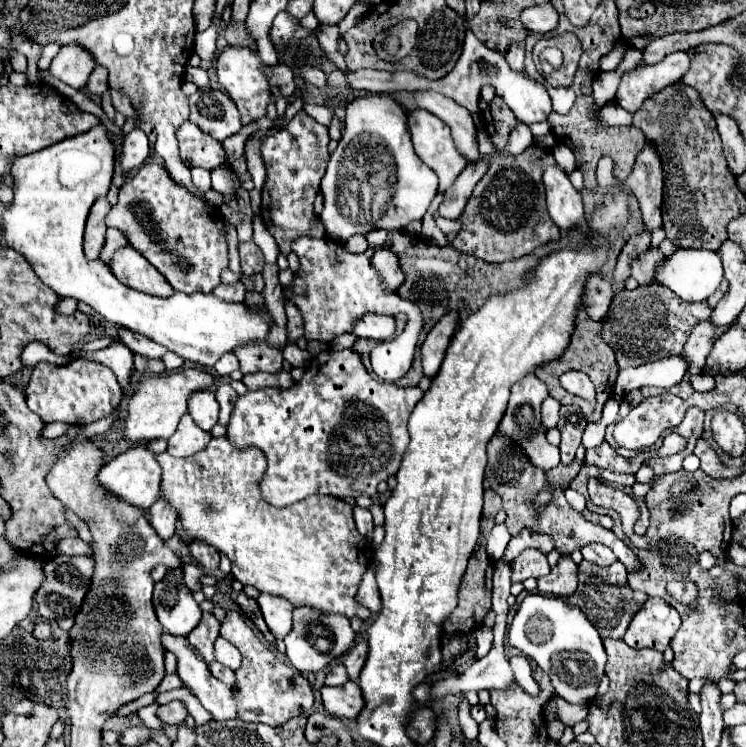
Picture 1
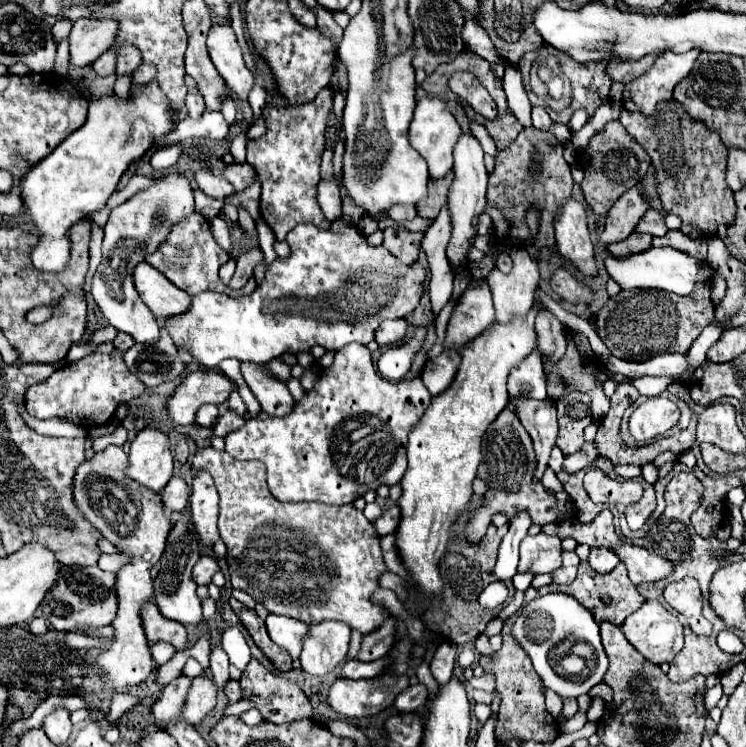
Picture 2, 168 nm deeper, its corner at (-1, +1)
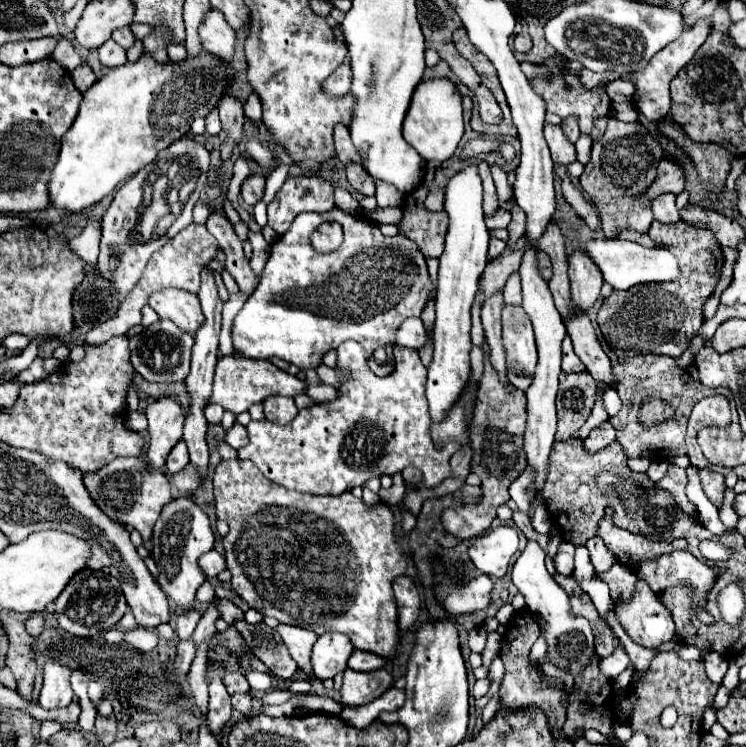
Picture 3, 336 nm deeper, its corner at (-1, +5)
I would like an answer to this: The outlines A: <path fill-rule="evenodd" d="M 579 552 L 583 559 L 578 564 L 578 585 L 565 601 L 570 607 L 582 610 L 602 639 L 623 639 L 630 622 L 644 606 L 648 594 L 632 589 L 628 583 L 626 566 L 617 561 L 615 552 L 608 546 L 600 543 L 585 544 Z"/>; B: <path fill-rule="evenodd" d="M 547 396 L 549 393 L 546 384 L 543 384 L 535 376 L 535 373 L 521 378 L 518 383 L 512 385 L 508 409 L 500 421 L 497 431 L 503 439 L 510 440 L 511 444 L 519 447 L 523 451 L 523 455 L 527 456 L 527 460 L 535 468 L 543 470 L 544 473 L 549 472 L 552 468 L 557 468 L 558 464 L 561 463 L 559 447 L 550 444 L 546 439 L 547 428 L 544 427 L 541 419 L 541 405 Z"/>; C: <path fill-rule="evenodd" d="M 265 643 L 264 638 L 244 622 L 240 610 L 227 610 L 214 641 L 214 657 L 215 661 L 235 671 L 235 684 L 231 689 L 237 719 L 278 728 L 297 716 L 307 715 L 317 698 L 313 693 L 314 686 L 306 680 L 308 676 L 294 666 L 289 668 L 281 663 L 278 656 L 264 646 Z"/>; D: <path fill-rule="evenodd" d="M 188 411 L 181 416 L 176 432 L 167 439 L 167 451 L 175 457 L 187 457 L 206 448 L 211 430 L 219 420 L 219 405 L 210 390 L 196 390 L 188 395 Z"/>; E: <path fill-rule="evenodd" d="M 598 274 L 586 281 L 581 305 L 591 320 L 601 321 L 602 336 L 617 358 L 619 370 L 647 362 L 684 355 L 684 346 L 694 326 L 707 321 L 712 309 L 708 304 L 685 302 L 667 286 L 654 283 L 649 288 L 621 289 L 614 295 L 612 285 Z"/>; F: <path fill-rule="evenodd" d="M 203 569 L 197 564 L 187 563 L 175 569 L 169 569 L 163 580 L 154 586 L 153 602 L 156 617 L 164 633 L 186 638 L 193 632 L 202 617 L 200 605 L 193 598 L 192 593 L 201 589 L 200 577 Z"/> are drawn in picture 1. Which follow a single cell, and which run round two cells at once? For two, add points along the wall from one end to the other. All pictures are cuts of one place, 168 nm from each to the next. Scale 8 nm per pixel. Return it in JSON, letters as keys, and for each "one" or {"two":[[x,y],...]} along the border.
{"A":{"two":[[582,559],[603,566],[617,561]]},"B":"one","C":{"two":[[219,635],[229,641],[239,651],[240,662],[235,671]]},"D":{"two":[[187,411],[203,429],[208,431]]},"E":{"two":[[615,295],[611,299],[606,315],[600,320]]},"F":{"two":[[181,567],[181,580],[192,592]]}}

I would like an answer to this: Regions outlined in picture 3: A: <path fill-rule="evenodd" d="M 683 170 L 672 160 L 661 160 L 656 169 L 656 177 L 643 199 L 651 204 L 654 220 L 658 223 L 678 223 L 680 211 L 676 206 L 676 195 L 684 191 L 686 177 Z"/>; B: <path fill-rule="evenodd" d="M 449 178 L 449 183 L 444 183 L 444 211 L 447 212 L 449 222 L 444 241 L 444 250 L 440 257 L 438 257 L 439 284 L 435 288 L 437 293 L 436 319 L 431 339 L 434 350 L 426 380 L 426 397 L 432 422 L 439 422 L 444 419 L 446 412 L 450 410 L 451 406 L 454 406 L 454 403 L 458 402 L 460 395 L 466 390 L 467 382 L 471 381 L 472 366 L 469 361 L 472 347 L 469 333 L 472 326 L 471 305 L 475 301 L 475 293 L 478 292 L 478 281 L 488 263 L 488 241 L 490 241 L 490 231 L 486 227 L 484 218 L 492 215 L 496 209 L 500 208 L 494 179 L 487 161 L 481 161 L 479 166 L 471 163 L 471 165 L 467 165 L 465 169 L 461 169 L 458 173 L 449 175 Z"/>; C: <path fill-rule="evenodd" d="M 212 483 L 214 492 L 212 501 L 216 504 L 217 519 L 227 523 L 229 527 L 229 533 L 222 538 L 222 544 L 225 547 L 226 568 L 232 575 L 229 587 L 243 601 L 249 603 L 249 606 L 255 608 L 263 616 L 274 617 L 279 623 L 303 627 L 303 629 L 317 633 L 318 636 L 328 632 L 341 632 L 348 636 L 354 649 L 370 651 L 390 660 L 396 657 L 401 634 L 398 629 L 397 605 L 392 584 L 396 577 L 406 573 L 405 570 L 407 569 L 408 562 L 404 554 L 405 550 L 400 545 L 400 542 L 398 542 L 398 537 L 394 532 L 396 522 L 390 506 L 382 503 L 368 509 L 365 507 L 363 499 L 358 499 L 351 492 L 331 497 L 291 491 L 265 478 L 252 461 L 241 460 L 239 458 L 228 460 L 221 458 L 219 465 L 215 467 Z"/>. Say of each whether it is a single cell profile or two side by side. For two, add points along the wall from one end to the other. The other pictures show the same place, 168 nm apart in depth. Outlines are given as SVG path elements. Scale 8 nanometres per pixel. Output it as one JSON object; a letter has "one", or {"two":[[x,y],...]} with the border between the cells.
{"A":{"two":[[675,195],[672,192],[666,192],[657,196],[649,203]]},"B":{"two":[[478,166],[482,180],[482,208],[485,216]]},"C":"one"}

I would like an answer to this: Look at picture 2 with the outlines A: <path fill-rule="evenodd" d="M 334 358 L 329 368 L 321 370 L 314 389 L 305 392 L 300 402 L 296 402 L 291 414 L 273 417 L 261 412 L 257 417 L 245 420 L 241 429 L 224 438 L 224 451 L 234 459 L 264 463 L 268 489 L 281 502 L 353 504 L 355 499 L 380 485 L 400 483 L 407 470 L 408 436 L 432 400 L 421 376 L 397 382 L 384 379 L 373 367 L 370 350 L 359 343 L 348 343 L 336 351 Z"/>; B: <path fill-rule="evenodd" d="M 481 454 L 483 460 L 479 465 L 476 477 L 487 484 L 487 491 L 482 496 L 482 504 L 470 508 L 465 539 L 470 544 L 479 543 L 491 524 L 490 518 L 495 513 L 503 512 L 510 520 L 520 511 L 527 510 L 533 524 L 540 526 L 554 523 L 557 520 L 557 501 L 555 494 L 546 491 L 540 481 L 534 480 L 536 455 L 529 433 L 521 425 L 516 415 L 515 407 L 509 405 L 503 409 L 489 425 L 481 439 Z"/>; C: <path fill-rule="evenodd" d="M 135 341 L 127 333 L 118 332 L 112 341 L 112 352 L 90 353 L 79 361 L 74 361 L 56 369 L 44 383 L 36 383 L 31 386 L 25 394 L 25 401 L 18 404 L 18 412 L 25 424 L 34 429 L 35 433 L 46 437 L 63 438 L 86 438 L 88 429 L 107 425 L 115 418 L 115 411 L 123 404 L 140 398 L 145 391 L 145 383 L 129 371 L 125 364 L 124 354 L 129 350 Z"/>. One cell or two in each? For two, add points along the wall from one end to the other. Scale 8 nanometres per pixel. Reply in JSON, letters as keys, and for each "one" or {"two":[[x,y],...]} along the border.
{"A":"one","B":"one","C":{"two":[[23,402],[25,408],[39,419],[66,419],[87,430]]}}

